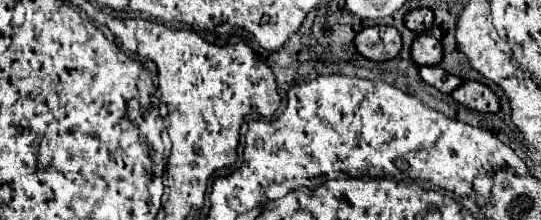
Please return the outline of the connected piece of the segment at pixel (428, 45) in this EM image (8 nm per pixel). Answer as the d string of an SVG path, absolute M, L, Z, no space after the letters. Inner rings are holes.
M419 34L411 46L411 56L419 66L435 66L443 58L443 46L429 34Z

